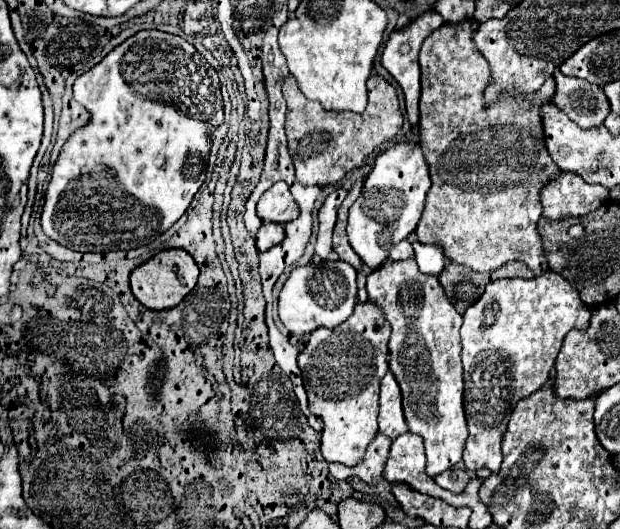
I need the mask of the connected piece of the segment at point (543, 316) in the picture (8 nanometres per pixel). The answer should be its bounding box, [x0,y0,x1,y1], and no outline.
[461,271,591,471]

